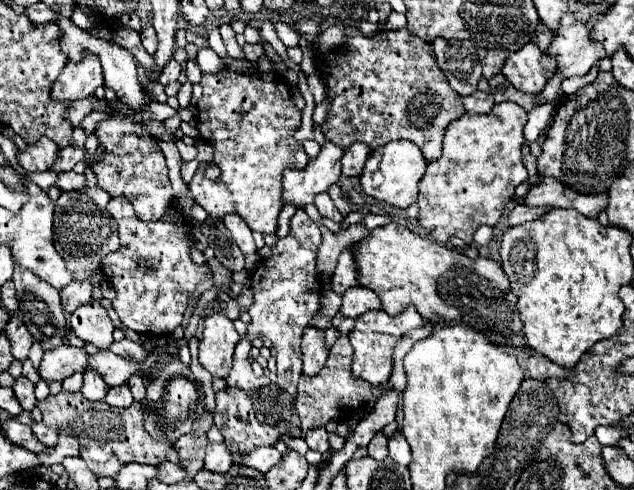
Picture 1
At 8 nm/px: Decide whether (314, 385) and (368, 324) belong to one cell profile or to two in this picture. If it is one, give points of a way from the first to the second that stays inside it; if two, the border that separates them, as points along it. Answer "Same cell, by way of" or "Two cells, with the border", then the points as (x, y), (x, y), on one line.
Two cells, with the border (349, 333), (350, 344), (354, 348), (354, 356), (352, 358), (353, 375), (366, 380), (366, 382), (373, 384), (379, 389)

